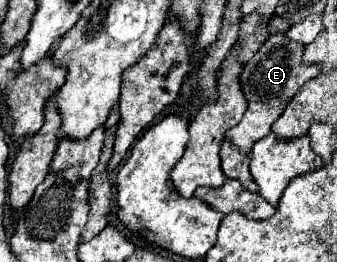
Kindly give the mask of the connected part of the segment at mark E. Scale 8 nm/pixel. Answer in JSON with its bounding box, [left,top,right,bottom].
[227,33,321,153]

